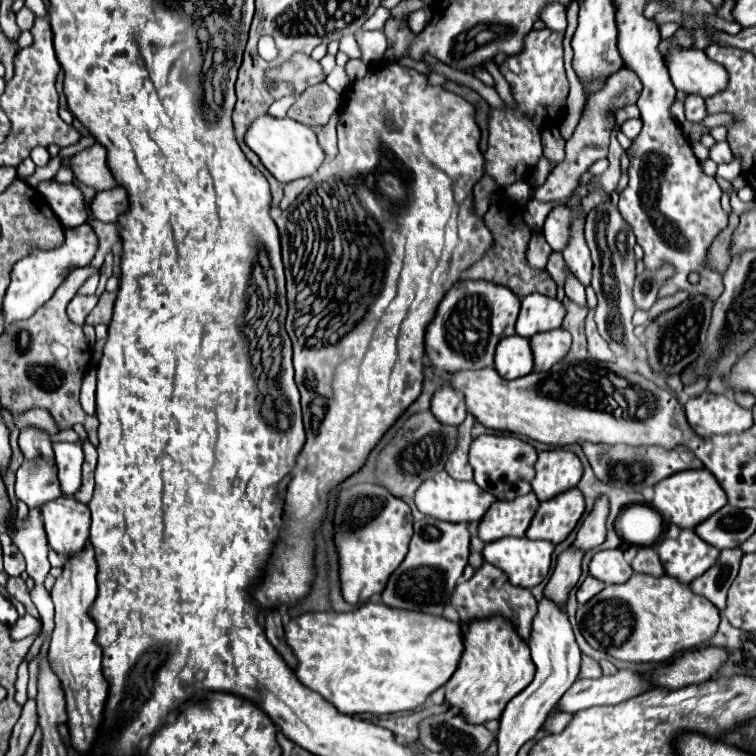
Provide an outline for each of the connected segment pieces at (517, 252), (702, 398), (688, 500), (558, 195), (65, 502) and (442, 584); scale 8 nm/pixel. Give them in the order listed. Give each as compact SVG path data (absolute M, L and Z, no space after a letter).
M490 206L490 210L484 216L484 224L492 230L494 236L494 244L492 248L484 254L484 258L480 258L476 264L472 264L468 270L464 270L460 274L460 280L488 280L494 284L502 284L506 288L510 288L514 294L518 294L520 298L538 292L544 296L556 296L556 284L554 280L548 276L546 270L534 270L526 264L526 248L528 248L528 240L530 240L530 228L526 228L520 222L518 216L518 224L514 222L514 216L508 214L508 210L504 206Z
M708 390L690 398L684 408L690 428L702 438L744 432L754 424L750 410L740 408L724 394L712 394Z
M706 468L676 472L654 486L652 506L660 512L666 524L676 524L680 528L694 528L696 524L712 516L716 510L720 510L724 504L726 504L726 494L722 492L720 484L714 480L712 472L708 472Z
M620 68L618 72L614 72L608 78L606 88L600 94L594 94L594 96L590 96L586 100L580 124L576 126L572 138L566 142L566 160L562 164L558 164L558 168L554 168L550 172L548 180L540 188L536 188L530 198L538 200L538 202L556 202L556 200L568 198L576 190L578 178L596 160L606 158L606 154L608 154L608 142L610 142L610 132L616 126L616 122L614 122L614 110L622 108L624 104L636 104L640 92L642 92L642 82L640 82L640 78L634 72L630 72L628 68Z
M60 496L42 506L42 520L50 548L64 560L82 552L88 544L90 510L76 498Z
M428 516L414 522L414 536L410 540L410 550L404 562L398 566L398 570L390 576L382 592L382 602L398 610L442 616L444 604L454 592L456 582L462 576L464 566L468 562L468 548L470 548L468 524L452 524Z

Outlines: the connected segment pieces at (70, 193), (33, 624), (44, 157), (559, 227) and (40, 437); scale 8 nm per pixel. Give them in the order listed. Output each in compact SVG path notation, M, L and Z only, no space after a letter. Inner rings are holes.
M44 180L38 184L36 190L46 198L46 202L50 204L54 214L62 220L66 228L76 228L86 222L88 210L84 206L82 192L74 184L60 184L56 180Z
M30 614L20 616L18 620L10 627L10 636L14 640L21 640L27 636L40 636L42 624Z
M36 146L36 148L32 150L30 158L34 160L34 164L36 164L36 166L46 166L46 164L48 164L48 160L50 160L48 148L44 148L44 146Z
M556 206L544 222L544 236L552 250L560 252L570 240L570 208Z
M32 426L20 432L18 444L20 444L20 450L26 460L36 460L40 456L54 460L54 450L52 450L52 442L50 442L48 434L36 432Z

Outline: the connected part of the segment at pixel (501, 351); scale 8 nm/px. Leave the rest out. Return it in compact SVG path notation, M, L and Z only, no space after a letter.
M512 336L498 344L496 352L496 370L502 378L514 380L532 372L532 350L530 340L522 336Z

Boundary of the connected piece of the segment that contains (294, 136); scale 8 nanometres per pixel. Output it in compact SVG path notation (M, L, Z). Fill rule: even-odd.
M270 114L258 116L248 126L244 142L252 152L256 152L256 156L270 170L270 174L282 184L312 176L320 168L320 164L324 162L324 152L318 146L314 130L306 124L300 124L292 118L288 118L288 116L286 118L274 118Z

